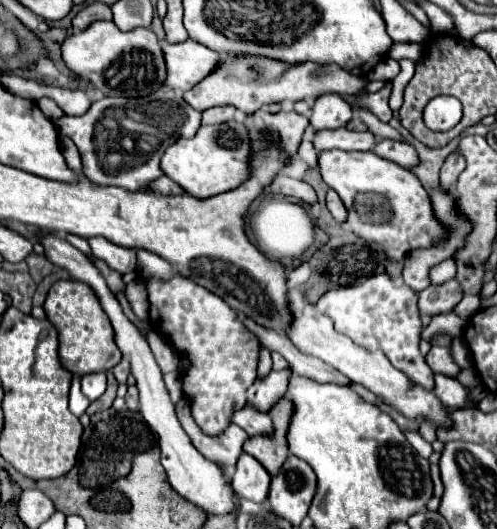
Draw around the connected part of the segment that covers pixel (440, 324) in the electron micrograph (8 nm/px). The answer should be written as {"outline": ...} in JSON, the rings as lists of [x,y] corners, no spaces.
{"outline":[[[445,313],[445,315],[435,315],[431,317],[431,323],[423,329],[423,339],[429,341],[435,333],[447,333],[447,335],[453,335],[453,337],[459,337],[463,333],[463,325],[467,321],[459,319],[455,313]]]}

